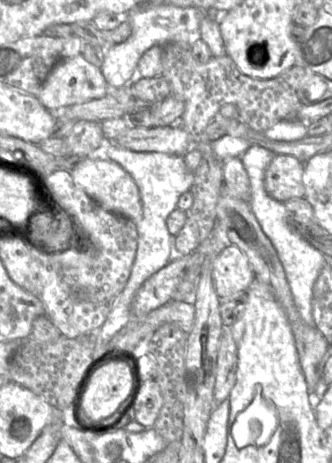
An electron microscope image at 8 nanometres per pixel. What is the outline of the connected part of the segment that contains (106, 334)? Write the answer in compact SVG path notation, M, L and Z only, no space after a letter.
M103 138L99 155L118 163L134 179L138 186L143 207L140 221L135 221L138 231L138 247L130 277L120 295L114 301L106 321L95 332L93 359L109 348L111 339L131 321L132 302L144 282L165 267L170 261L183 256L174 246L174 236L167 228L167 218L177 208L180 196L190 191L194 172L188 170L181 155L168 155L161 152L136 152L122 148L114 141Z

